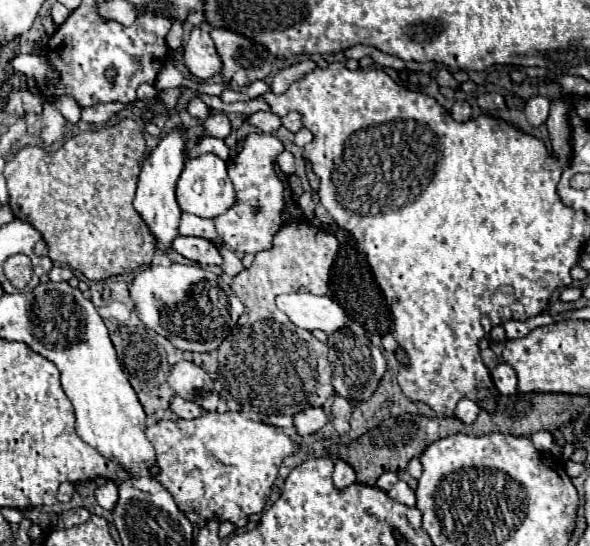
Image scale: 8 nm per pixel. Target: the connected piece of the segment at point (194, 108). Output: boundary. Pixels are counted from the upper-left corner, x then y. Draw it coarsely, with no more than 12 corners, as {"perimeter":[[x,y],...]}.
{"perimeter":[[191,98],[187,112],[195,118],[209,116],[209,108],[197,98]]}

